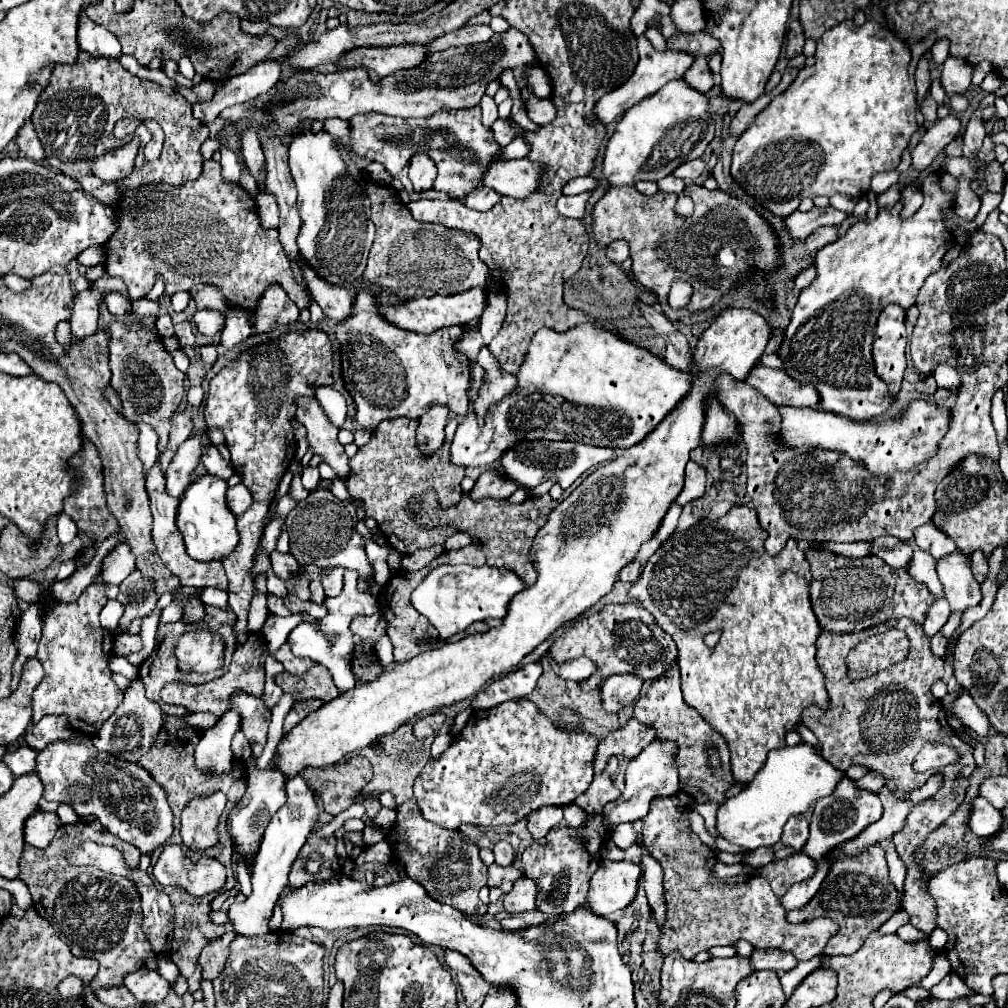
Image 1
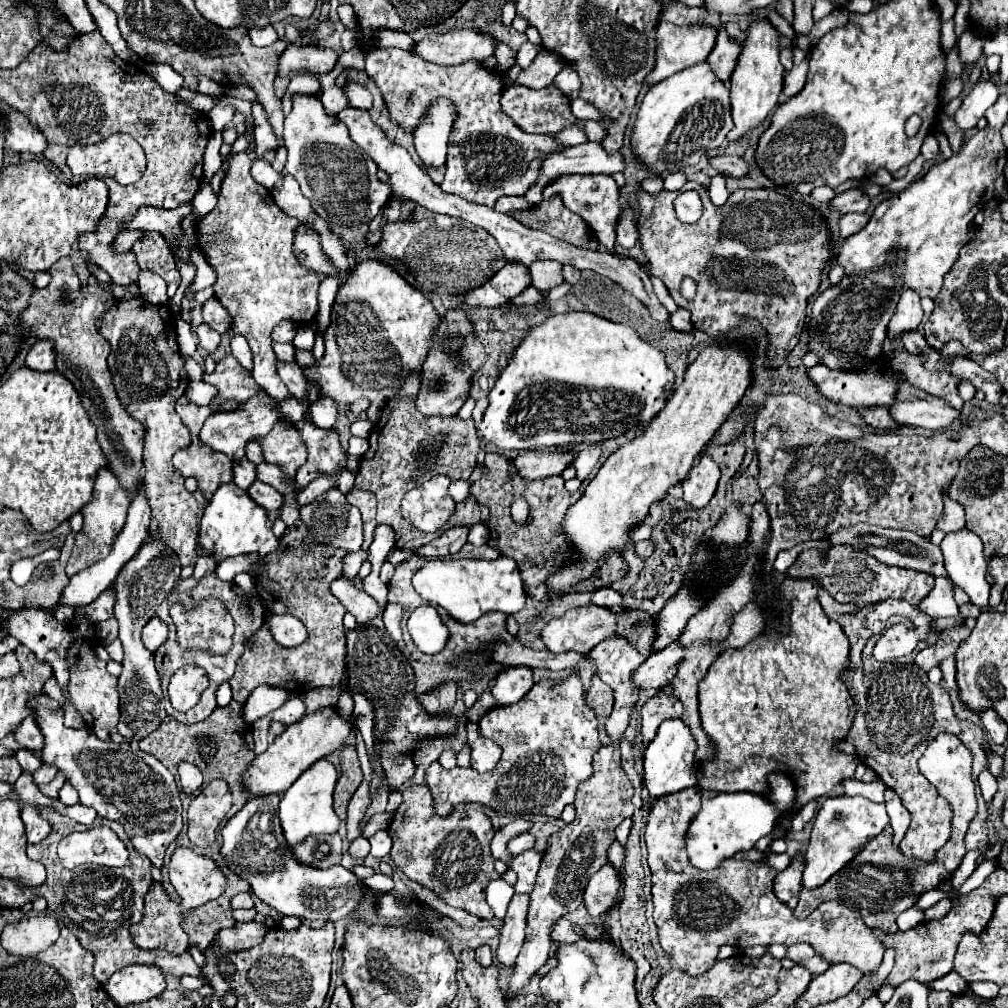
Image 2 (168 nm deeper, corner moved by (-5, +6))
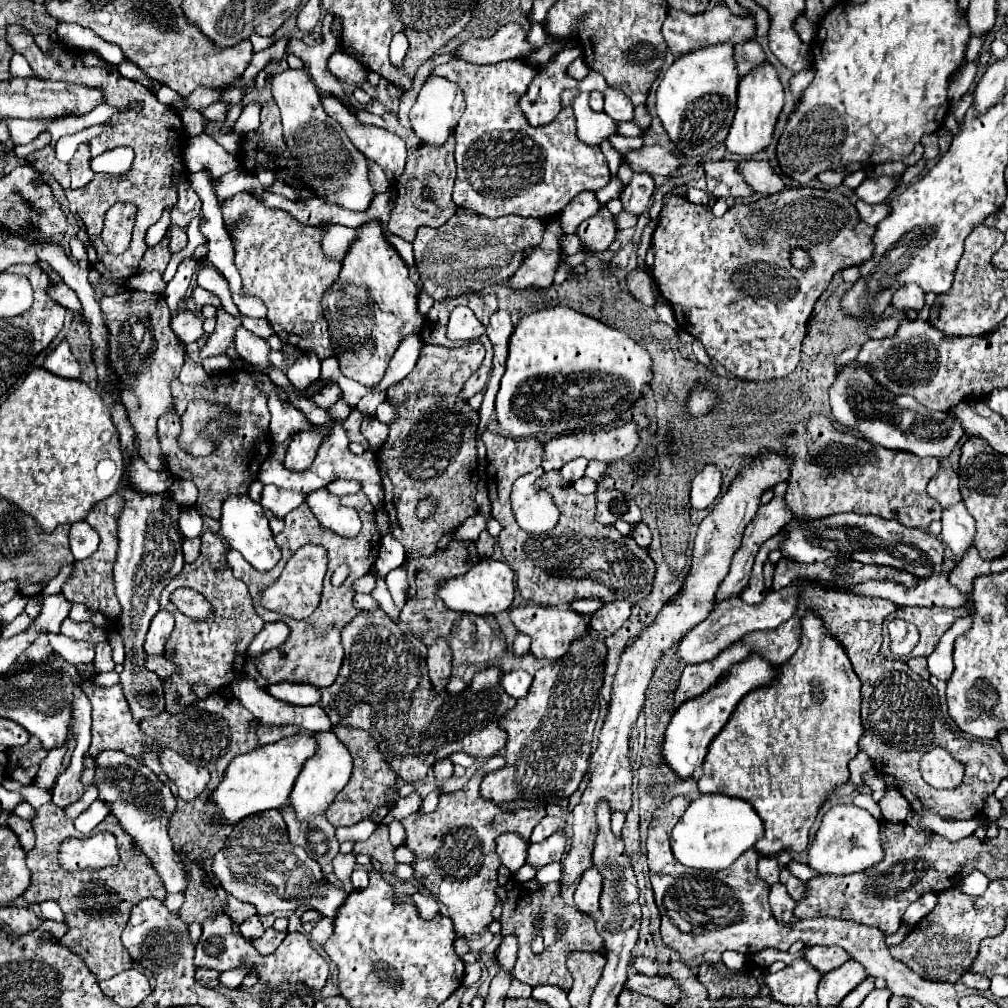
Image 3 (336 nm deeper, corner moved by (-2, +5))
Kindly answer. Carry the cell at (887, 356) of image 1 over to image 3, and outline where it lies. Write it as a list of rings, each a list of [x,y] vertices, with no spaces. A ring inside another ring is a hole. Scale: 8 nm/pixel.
[[[908,284],[908,286],[902,286],[894,298],[892,298],[892,304],[898,312],[908,312],[908,310],[914,310],[914,312],[920,312],[922,306],[924,306],[924,292],[920,286],[916,284]]]

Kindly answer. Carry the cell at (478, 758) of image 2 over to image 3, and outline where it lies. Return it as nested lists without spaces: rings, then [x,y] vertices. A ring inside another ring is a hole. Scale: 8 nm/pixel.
[[[492,756],[476,768],[464,790],[440,794],[434,812],[420,814],[418,810],[402,818],[402,826],[406,830],[404,846],[414,852],[414,862],[410,864],[414,870],[414,880],[428,888],[432,896],[448,908],[456,936],[480,934],[494,920],[492,910],[498,904],[496,874],[500,866],[500,858],[494,852],[496,836],[508,830],[520,830],[520,836],[528,840],[534,826],[546,816],[544,806],[510,812],[494,802],[480,798],[478,786],[484,774],[494,772],[500,766],[504,766],[504,756]]]

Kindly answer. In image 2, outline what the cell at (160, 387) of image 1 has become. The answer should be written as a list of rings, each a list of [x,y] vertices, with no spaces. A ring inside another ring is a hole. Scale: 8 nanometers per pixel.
[[[135,297],[129,301],[117,299],[111,309],[103,313],[99,333],[111,345],[107,365],[113,375],[113,385],[121,399],[121,405],[145,429],[143,463],[147,469],[145,489],[151,503],[149,535],[155,539],[165,539],[165,543],[169,543],[173,551],[177,551],[181,567],[195,565],[195,543],[199,537],[199,505],[193,493],[185,491],[183,477],[177,475],[177,469],[171,463],[177,451],[191,445],[189,429],[175,413],[175,401],[185,393],[189,385],[189,375],[177,347],[175,315],[171,307],[151,305],[143,297]]]

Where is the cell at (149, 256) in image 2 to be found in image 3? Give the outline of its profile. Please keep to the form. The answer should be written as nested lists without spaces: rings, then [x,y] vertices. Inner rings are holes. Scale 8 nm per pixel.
[[[164,238],[162,242],[158,242],[156,246],[148,248],[142,256],[142,264],[138,266],[138,272],[144,274],[144,272],[154,272],[158,270],[160,274],[164,274],[166,266],[170,262],[170,250],[168,250],[168,240]]]

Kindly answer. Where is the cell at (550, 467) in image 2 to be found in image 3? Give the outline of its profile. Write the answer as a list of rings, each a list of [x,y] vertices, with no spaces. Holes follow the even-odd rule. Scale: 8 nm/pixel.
[[[628,422],[620,428],[612,428],[608,432],[598,432],[598,434],[586,434],[586,432],[574,432],[574,434],[564,434],[564,436],[556,436],[550,442],[544,444],[544,454],[542,454],[542,470],[550,472],[550,470],[558,470],[560,466],[564,466],[566,462],[582,456],[586,460],[620,460],[628,454],[634,452],[638,444],[638,432],[636,432],[636,424]]]

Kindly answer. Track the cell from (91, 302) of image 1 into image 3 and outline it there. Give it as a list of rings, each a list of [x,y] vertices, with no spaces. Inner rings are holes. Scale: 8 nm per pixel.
[[[9,26],[6,39],[14,48],[16,53],[28,60],[30,68],[34,70],[34,74],[38,78],[46,78],[46,80],[66,80],[66,82],[74,82],[74,84],[86,84],[88,88],[102,88],[104,94],[104,104],[116,106],[114,116],[104,122],[104,132],[96,138],[92,138],[89,142],[91,155],[96,157],[106,150],[117,146],[130,146],[136,152],[132,170],[120,176],[110,176],[110,174],[96,174],[96,178],[92,182],[88,182],[84,188],[72,190],[70,188],[70,172],[68,172],[68,164],[62,164],[56,154],[54,148],[46,146],[42,150],[36,150],[32,154],[26,156],[26,162],[34,168],[38,168],[40,172],[48,172],[52,174],[60,186],[66,192],[66,198],[70,202],[70,212],[78,218],[80,222],[80,232],[78,232],[78,240],[86,246],[88,252],[88,260],[92,264],[92,268],[96,268],[104,278],[110,280],[128,280],[130,276],[136,274],[138,270],[138,262],[142,258],[142,254],[146,252],[146,242],[144,242],[144,234],[148,230],[148,226],[152,226],[154,222],[160,220],[160,216],[164,214],[166,208],[176,204],[178,198],[178,184],[186,182],[190,172],[184,166],[184,158],[182,158],[182,150],[188,144],[188,134],[184,130],[184,124],[180,120],[180,114],[172,108],[162,104],[156,94],[142,86],[140,82],[128,80],[124,78],[116,68],[100,68],[100,66],[86,66],[82,62],[82,52],[80,50],[72,50],[66,48],[64,44],[54,44],[54,48],[50,48],[50,52],[42,52],[36,44],[30,44],[30,32],[26,32],[24,28],[16,28]],[[130,104],[140,104],[140,110],[132,110],[128,108]],[[116,202],[132,202],[138,210],[136,210],[136,222],[134,222],[134,232],[132,232],[132,242],[130,248],[124,254],[112,254],[108,252],[108,248],[102,244],[100,232],[102,232],[102,222],[104,222],[104,214],[106,210],[116,204]]]

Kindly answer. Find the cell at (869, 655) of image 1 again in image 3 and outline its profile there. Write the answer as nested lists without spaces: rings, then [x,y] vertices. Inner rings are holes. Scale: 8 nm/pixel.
[[[898,608],[884,621],[883,643],[880,652],[886,657],[890,656],[889,634],[887,632],[887,625],[890,620],[902,618],[906,622],[916,624],[916,628],[920,632],[920,642],[916,644],[916,648],[907,657],[901,657],[901,660],[906,662],[910,658],[928,657],[928,654],[936,648],[940,636],[960,616],[966,616],[966,612],[960,608]]]

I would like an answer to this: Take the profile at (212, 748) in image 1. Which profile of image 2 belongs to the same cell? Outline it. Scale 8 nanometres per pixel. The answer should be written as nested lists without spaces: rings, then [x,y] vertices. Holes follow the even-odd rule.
[[[261,685],[261,687],[257,687],[251,695],[249,695],[249,699],[247,699],[247,703],[245,703],[245,711],[243,711],[243,719],[247,721],[247,723],[253,723],[255,719],[259,719],[261,715],[267,715],[267,713],[271,713],[271,711],[275,711],[275,709],[279,709],[287,699],[289,699],[289,691],[285,691],[285,689],[281,689],[281,687],[265,687],[265,685]]]

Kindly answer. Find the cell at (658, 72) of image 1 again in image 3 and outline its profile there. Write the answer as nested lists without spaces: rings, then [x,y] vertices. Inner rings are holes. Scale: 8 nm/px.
[[[716,4],[712,10],[706,10],[696,16],[688,16],[686,12],[674,12],[670,10],[664,24],[662,24],[662,36],[668,44],[668,50],[674,56],[682,56],[690,50],[698,50],[702,46],[710,44],[738,44],[748,38],[754,38],[754,18],[740,18],[730,14],[726,4]]]

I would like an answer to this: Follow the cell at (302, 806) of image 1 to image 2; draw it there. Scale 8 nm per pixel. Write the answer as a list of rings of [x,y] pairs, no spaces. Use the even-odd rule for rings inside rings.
[[[321,759],[313,763],[307,771],[301,773],[301,777],[289,787],[289,791],[281,797],[279,805],[279,819],[285,833],[285,839],[289,847],[297,845],[309,835],[317,833],[337,833],[339,831],[339,817],[333,811],[333,789],[337,783],[337,769],[331,761]]]

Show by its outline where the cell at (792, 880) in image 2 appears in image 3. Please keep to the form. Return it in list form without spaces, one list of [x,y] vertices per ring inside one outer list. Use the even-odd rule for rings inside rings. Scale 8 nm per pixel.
[[[776,882],[772,888],[770,888],[770,906],[772,906],[772,912],[774,916],[780,920],[780,922],[792,922],[794,920],[794,906],[796,902],[792,900],[792,896],[786,892],[786,886],[782,882]]]

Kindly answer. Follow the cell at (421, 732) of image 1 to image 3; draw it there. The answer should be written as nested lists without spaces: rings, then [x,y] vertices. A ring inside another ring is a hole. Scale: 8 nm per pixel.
[[[438,640],[428,648],[428,676],[434,692],[444,692],[446,684],[450,680],[450,670],[452,670],[452,660],[450,660],[450,648],[446,640]]]

